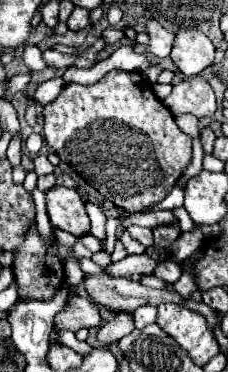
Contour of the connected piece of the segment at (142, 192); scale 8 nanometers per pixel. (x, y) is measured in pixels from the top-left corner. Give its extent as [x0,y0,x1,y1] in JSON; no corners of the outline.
[43,70,191,212]

